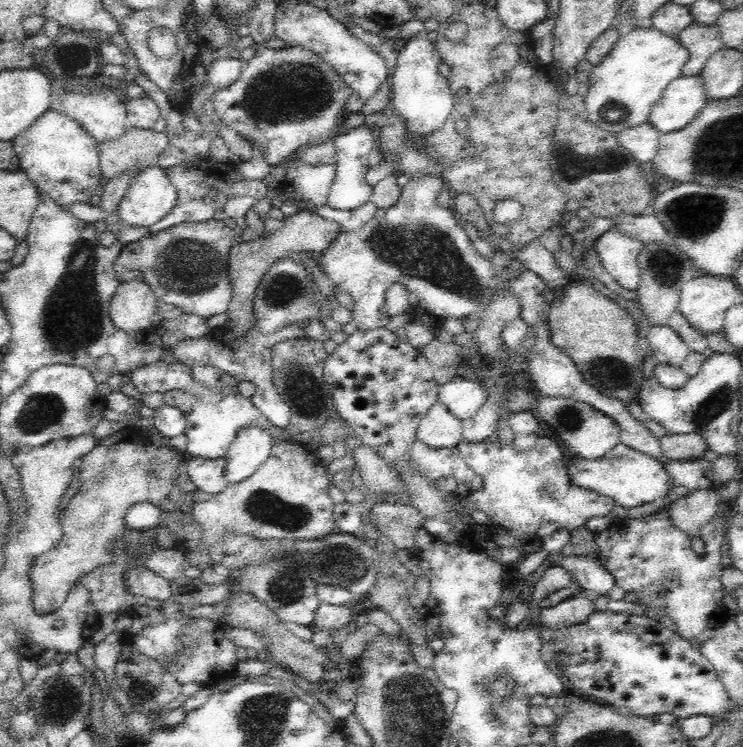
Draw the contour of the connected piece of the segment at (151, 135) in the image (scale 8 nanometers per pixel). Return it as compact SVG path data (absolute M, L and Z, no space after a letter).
M127 125L118 138L98 143L101 173L110 179L126 170L156 165L168 146L168 137L164 130L155 132L154 129Z

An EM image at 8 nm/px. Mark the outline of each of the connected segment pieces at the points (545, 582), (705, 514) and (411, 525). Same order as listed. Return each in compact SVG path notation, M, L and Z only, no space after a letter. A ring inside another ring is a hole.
M560 565L547 568L535 584L532 600L528 602L528 610L530 610L529 619L532 622L531 625L542 628L539 619L541 609L538 607L538 603L557 590L568 588L573 578L574 577Z
M710 485L692 489L669 504L669 519L680 530L688 532L696 539L700 532L700 526L710 522L718 512L718 503L721 500L720 494L714 492Z
M379 500L371 510L371 515L368 515L375 528L384 536L389 536L395 548L405 548L413 554L416 551L418 544L414 536L416 532L423 527L425 518L419 513L419 510L411 504L401 504L396 502L390 504Z

